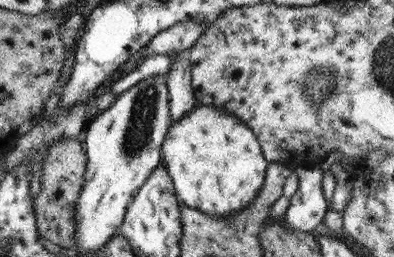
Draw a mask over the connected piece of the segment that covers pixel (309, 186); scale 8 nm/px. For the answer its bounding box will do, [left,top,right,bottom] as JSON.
[283,165,328,233]

